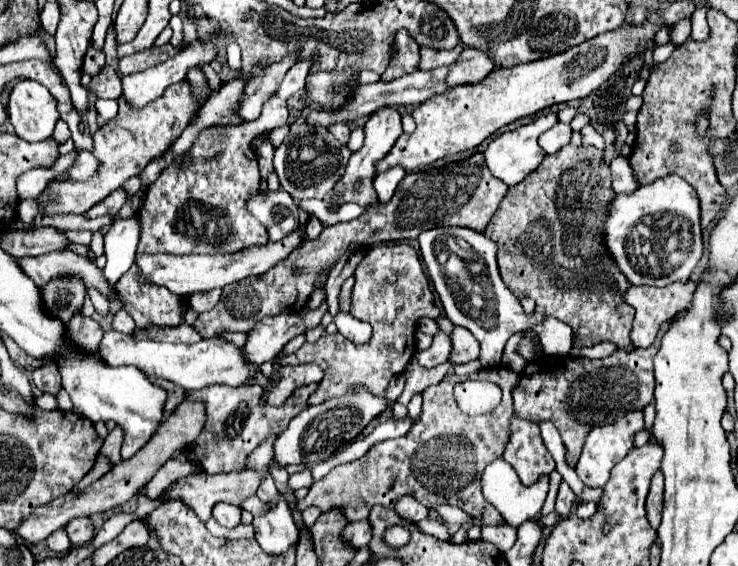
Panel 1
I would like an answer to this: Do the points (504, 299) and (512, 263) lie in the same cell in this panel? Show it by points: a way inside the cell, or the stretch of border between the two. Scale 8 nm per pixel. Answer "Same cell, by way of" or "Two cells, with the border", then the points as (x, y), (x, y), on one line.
Two cells, with the border (484, 233), (498, 245), (497, 261), (500, 276), (504, 284), (510, 288), (512, 294), (519, 299)

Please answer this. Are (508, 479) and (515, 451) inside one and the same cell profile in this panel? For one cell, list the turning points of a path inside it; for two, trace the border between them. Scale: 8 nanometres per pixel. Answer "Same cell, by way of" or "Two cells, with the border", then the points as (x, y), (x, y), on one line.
Two cells, with the border (502, 459), (514, 468), (524, 486), (535, 484), (541, 475), (550, 475)

